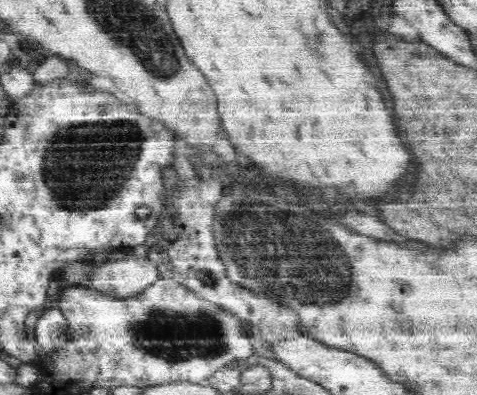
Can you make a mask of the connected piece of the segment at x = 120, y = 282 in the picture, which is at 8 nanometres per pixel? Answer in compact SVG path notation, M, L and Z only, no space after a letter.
M127 255L123 259L95 264L89 285L116 297L129 298L160 279L162 272L154 260Z

